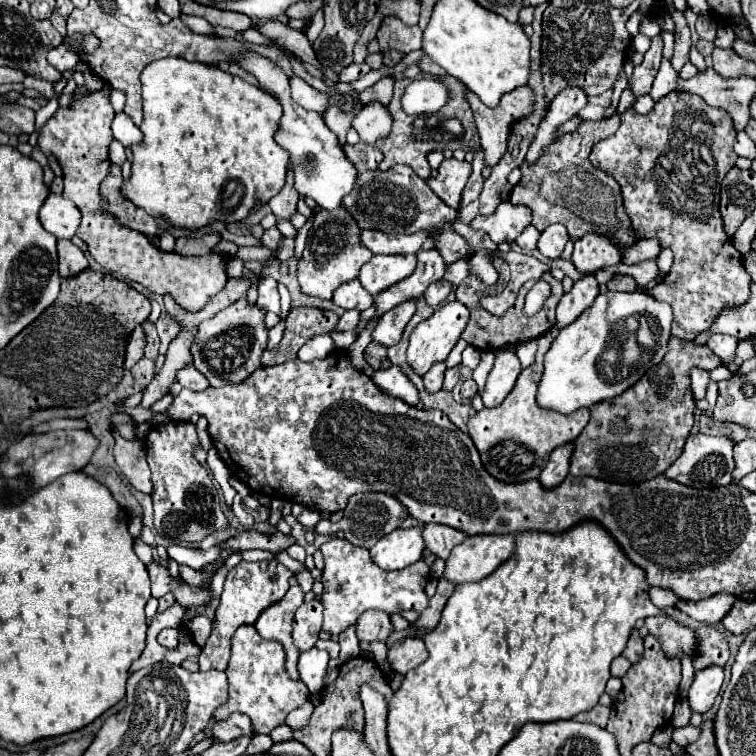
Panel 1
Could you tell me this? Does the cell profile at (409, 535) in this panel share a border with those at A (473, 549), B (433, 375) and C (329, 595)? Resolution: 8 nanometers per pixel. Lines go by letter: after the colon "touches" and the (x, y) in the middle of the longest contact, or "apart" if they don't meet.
A: apart
B: apart
C: touches (386, 568)

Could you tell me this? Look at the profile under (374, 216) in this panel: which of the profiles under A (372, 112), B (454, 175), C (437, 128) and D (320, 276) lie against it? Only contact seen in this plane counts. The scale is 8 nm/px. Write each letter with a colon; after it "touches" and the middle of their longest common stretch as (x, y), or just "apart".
A: apart
B: touches (439, 196)
C: touches (407, 166)
D: touches (352, 216)

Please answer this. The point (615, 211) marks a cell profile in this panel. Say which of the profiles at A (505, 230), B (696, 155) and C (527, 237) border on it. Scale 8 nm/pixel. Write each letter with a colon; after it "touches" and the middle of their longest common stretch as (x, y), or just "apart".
A: touches (523, 204)
B: touches (613, 177)
C: touches (536, 228)

